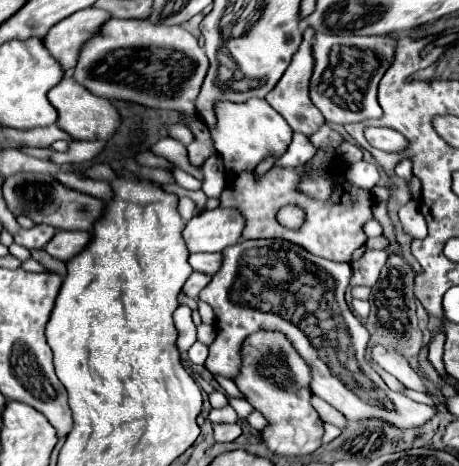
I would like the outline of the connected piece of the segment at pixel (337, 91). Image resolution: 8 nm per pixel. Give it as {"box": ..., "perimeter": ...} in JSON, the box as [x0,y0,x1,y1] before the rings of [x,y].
{"box":[310,32,396,124],"perimeter":[[[320,32],[314,36],[310,98],[328,124],[346,124],[348,112],[350,120],[352,114],[356,114],[354,122],[382,118],[382,108],[378,104],[378,84],[392,66],[394,52],[396,38],[392,36],[332,36]]]}

